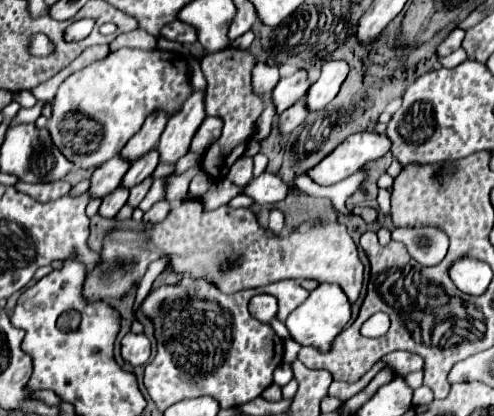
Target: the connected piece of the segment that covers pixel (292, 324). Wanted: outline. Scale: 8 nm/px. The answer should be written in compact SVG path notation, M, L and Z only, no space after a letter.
M323 283L315 291L311 291L305 303L301 303L295 311L291 311L285 325L295 341L299 341L301 345L315 345L317 349L323 351L329 349L329 345L344 330L349 319L351 319L351 305L343 289L339 285Z

